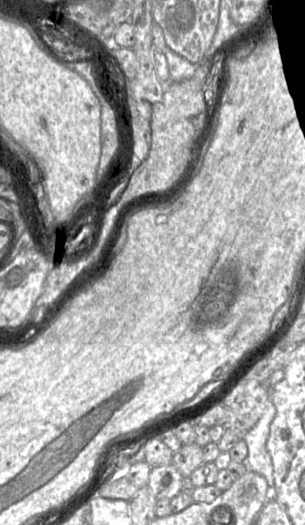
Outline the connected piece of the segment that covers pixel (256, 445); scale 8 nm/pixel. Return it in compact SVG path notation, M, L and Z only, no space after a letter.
M269 399L260 419L244 434L244 441L248 447L245 459L247 468L264 476L269 486L269 499L275 499L274 469L271 456L267 450L267 439L270 425L276 414L276 408Z

